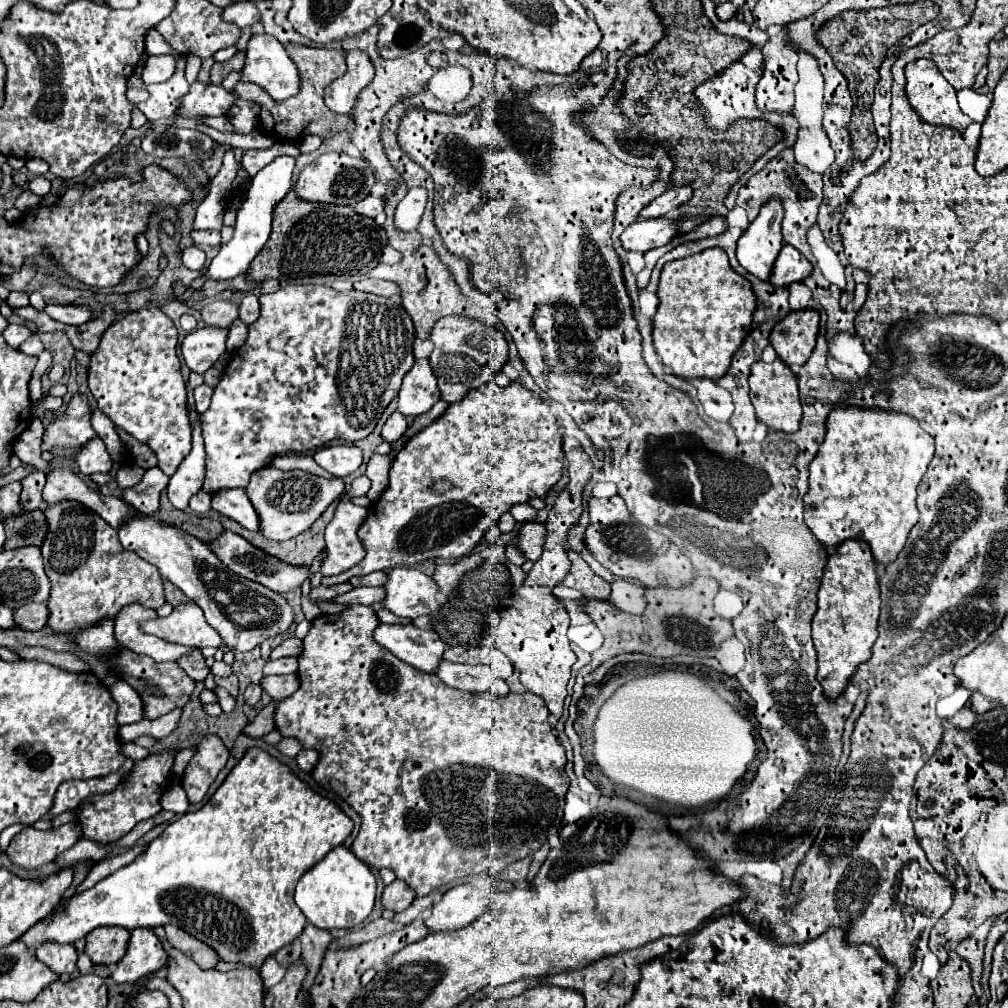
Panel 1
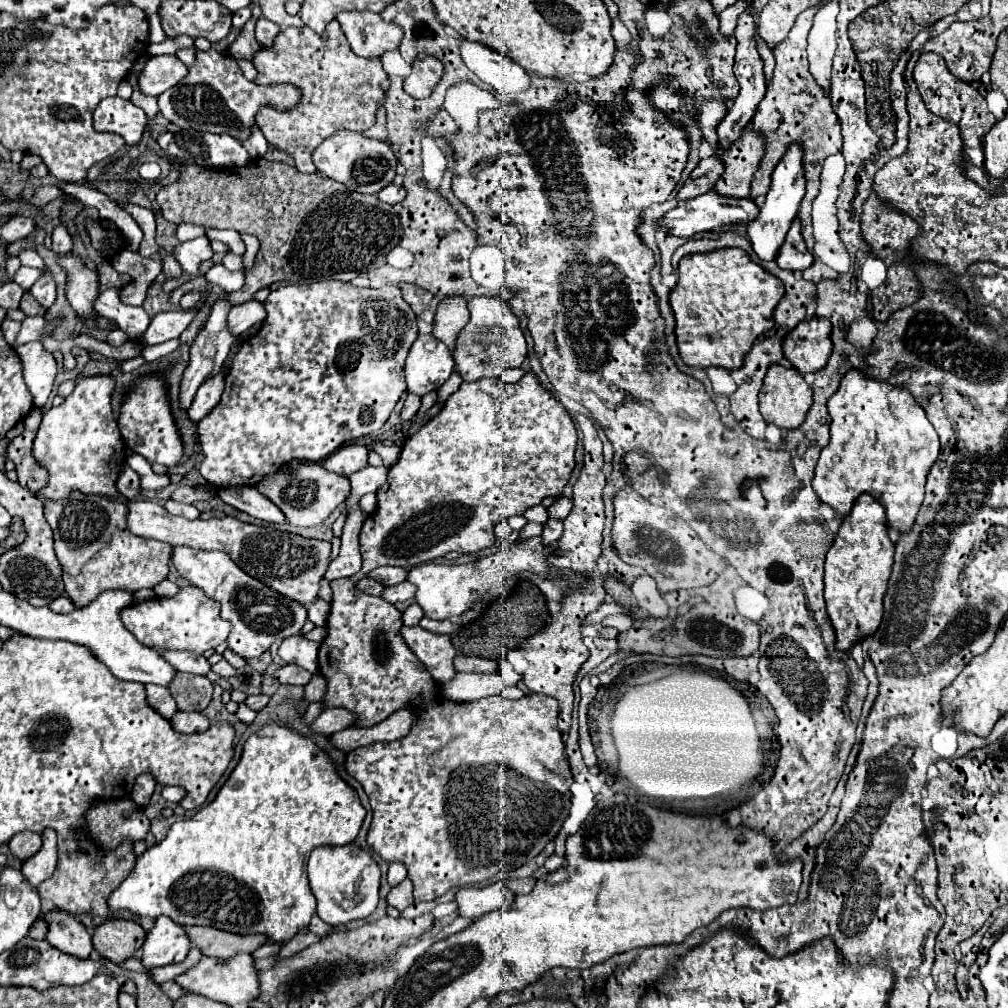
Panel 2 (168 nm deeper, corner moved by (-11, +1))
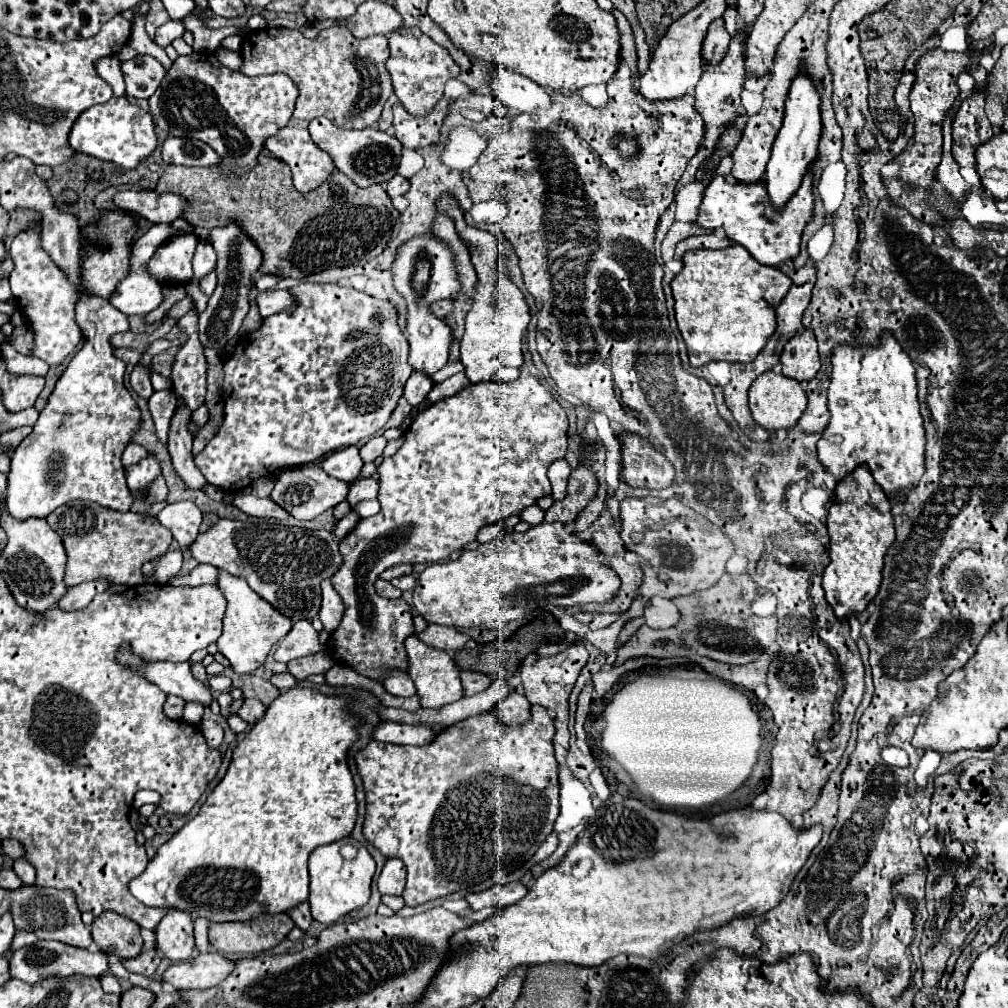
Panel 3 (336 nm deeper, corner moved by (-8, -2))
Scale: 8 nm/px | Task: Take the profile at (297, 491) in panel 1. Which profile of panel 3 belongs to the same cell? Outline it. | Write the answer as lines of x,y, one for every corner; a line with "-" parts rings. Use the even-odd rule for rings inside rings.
308,465
302,469
282,471
274,481
274,489
272,489
270,499
274,503
278,503
280,507
286,507
286,511
292,517
306,521
306,519
314,519
316,515
324,513
326,509
332,509
334,505
344,501
346,495
348,495
348,485
344,481
326,475
320,465

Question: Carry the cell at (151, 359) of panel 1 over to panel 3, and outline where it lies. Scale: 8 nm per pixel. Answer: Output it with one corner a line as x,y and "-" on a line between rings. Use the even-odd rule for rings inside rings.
148,457
132,467
126,469
126,481
128,481
128,489
132,493
140,493
144,491
156,477
160,475
160,465
154,457

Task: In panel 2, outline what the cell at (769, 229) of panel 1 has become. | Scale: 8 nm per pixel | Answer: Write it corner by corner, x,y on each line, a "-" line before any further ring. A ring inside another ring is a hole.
791,144
787,154
783,156
783,160
777,164
777,168
773,170
773,176
771,176
771,190
767,192
765,196
765,204
763,208
759,210
757,218
749,224
747,228
747,236
751,240
751,246
755,250
755,254
765,260
765,262
771,262
777,258
777,252
781,248
781,244
785,242
785,236
791,228
791,222
795,220
797,216
797,208
799,208
799,202
805,194
805,176
803,176
803,166
801,166
801,148
797,144

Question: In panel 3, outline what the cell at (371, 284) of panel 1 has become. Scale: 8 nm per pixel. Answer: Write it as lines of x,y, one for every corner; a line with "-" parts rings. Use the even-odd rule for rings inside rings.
452,299
438,301
438,303
434,303
430,309
432,309
432,313
434,313
438,319
446,319
446,317
454,311
454,301
452,301

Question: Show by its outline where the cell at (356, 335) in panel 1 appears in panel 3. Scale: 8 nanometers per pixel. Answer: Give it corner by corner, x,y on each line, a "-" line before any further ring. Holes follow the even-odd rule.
302,283
302,285
292,289
292,295
296,295
296,299
298,299
298,309
282,311
282,313
266,317
262,321
260,329
246,335
244,341
238,341
232,357
224,363
224,385
222,385
224,421
222,421
218,433
208,441
208,445
194,459
196,467
202,471
206,481
222,491
240,491
240,489
248,487
252,481
274,473
276,469
302,467
308,463
316,463
336,449
350,447
362,439
372,437
390,419
392,411
396,409
398,399
402,397
404,383
408,381
408,377
412,373
412,367
408,363
408,341
396,323
396,309
390,301
374,299
362,291
356,291
352,287
344,287
338,283
334,283
334,285
332,283
324,283
324,285
322,283

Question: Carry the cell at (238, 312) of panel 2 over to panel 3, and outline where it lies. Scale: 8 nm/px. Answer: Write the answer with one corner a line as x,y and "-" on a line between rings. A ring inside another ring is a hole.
268,289
256,297
256,303
262,317
298,307
298,301
290,295
288,289

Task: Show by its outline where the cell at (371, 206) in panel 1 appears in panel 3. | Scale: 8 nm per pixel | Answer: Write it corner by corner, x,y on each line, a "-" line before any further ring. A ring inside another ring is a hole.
394,175
388,183
386,183
386,191
390,193
390,197
398,197
398,195
406,195
410,189
410,181
402,175

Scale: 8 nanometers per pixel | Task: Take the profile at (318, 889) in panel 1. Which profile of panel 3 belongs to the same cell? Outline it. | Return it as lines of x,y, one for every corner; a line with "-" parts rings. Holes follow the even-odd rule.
350,837
316,847
308,859
308,869
310,869
308,903
312,917
324,925
336,923
342,915
366,905
366,901
370,899
370,883
376,871
376,861
364,845
358,847
358,855
354,859
344,859
340,855
340,847
344,843
350,843

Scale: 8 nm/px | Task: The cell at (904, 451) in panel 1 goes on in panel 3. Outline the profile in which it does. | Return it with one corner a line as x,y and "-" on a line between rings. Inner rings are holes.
882,331
878,335
876,347
850,347
842,343
832,349
832,379
828,389
828,409
830,421
818,441
818,457
822,465
834,473
836,481
844,479
858,465
868,463
876,483
886,491
886,495
892,495
896,489
914,487
918,483
924,471
926,437
918,409
916,371
910,357
890,331

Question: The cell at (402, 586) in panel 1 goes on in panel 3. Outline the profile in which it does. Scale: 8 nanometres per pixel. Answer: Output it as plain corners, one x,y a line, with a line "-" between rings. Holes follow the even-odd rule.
544,521
524,533
508,529
494,541
462,553
456,561
428,565
414,587
414,607
428,623
498,631
542,605
610,603
620,589
620,579
606,563
590,561
598,553
594,543
568,533
564,523

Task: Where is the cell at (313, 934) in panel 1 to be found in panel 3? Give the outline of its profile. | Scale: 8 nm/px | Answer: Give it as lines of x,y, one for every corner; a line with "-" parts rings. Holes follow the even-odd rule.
300,903
298,907
292,907
290,913
286,911
286,915
290,915
290,919
292,919
302,931
306,931
306,929
310,927
312,915
310,915
310,907
308,907
308,903

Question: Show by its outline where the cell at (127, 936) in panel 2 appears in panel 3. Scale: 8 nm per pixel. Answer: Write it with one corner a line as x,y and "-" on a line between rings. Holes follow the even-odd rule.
104,911
94,919
92,939
100,951
124,959
132,959
142,951
140,927
132,919
126,919
114,911

